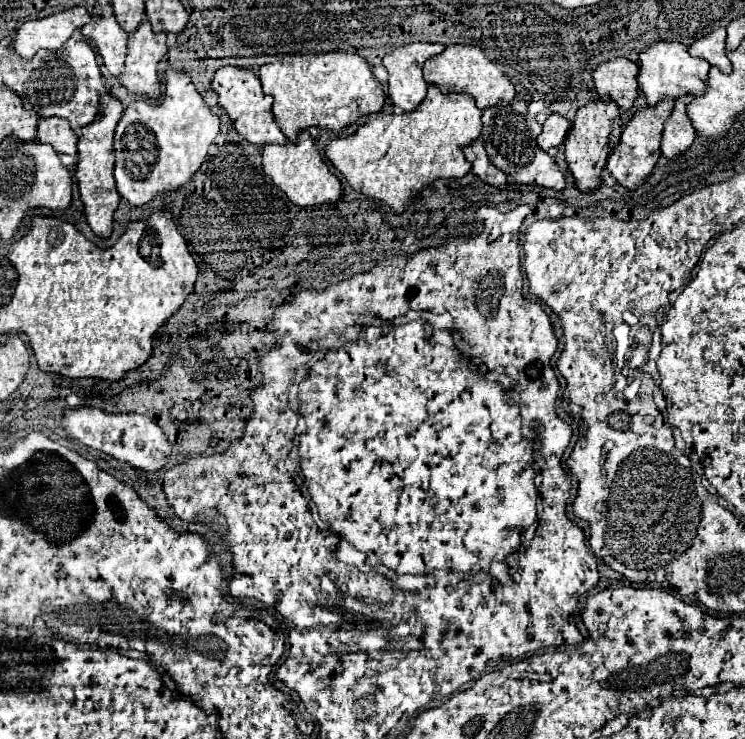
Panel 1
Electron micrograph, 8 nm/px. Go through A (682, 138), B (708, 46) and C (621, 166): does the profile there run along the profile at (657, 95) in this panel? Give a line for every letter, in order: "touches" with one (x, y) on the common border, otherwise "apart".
A: touches (685, 95)
B: touches (698, 57)
C: touches (660, 101)

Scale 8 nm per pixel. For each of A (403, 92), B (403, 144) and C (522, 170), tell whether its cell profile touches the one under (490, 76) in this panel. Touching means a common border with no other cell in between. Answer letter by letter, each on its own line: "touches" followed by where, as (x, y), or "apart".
A: touches (428, 60)
B: touches (457, 92)
C: touches (498, 104)

